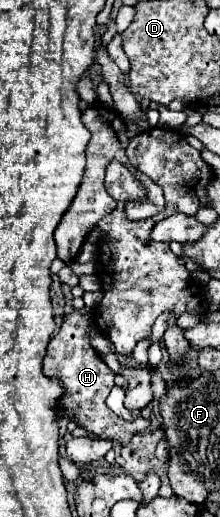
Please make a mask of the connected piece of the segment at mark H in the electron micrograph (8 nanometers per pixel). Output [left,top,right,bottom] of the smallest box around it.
[43,308,149,446]

